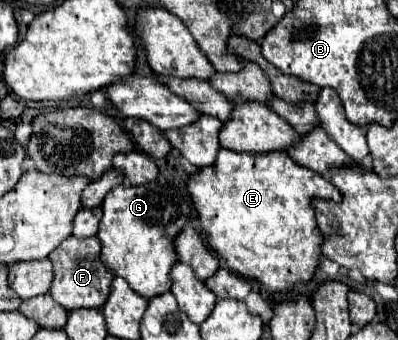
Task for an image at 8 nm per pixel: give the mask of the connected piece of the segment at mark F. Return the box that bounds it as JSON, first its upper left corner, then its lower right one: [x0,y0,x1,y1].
[48,237,112,311]

